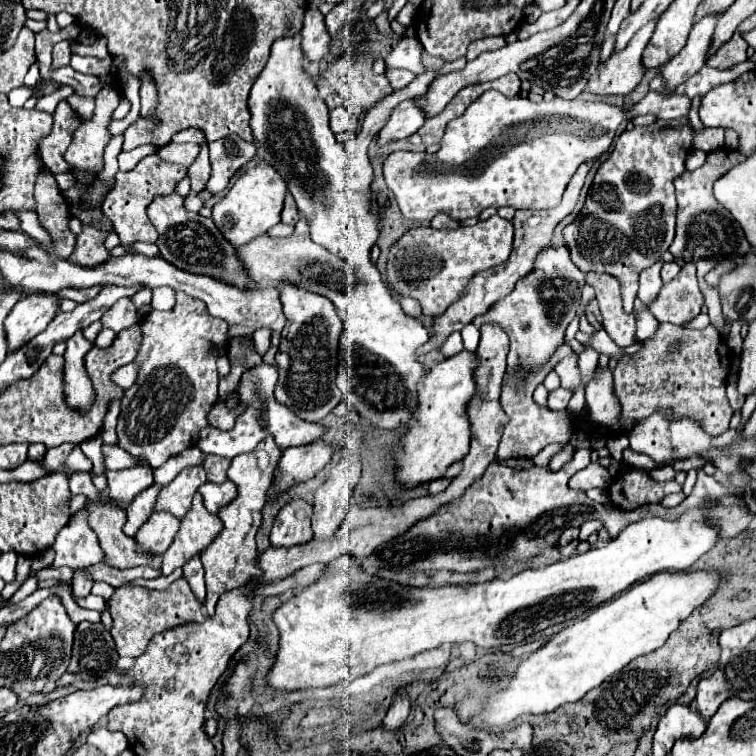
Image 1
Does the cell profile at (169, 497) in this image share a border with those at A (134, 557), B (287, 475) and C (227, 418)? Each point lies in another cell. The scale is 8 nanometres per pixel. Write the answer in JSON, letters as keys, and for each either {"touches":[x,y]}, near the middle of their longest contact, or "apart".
{"A":"apart","B":"apart","C":"apart"}

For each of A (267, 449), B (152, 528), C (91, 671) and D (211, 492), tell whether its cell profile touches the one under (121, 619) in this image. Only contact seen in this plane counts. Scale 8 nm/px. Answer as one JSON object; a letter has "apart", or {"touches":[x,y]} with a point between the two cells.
{"A":{"touches":[204,608]},"B":"apart","C":{"touches":[114,644]},"D":"apart"}

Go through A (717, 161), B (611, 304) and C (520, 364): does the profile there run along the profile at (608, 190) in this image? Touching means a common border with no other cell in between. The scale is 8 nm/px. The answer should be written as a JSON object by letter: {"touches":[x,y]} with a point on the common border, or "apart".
{"A":{"touches":[676,208]},"B":{"touches":[620,287]},"C":{"touches":[573,261]}}

